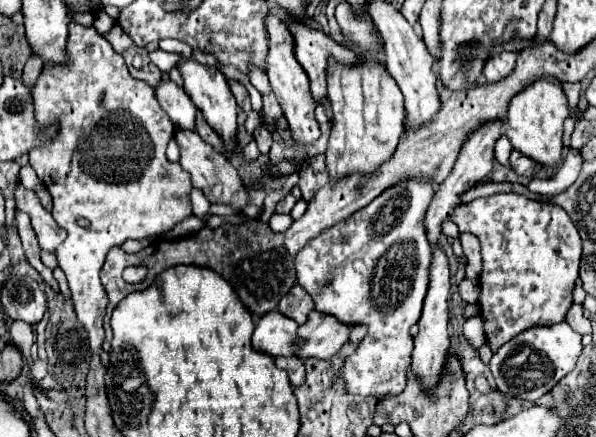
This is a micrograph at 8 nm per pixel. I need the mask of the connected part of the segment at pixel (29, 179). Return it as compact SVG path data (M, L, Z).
M29 164L21 168L21 172L19 172L19 182L21 182L21 184L25 184L25 186L27 186L29 190L33 190L33 192L37 192L37 190L41 190L41 188L43 188L41 180L37 178L37 174L33 172L33 168L31 168Z

